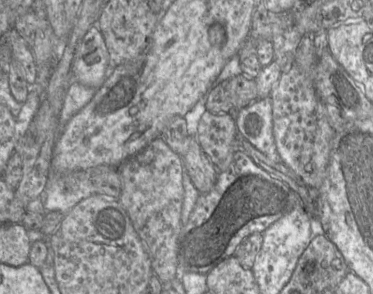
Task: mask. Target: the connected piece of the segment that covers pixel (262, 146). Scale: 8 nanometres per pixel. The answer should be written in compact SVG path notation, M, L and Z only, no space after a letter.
M270 97L260 98L234 112L238 136L274 162L281 162L273 136L272 103Z

